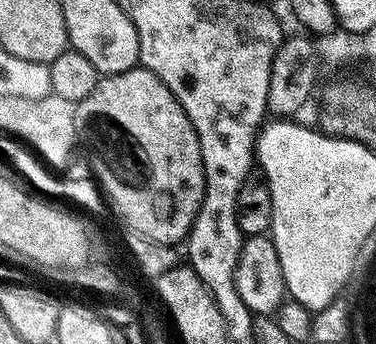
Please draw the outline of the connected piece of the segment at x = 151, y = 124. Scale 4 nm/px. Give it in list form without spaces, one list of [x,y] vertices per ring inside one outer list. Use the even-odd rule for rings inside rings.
[[[139,65],[124,73],[99,78],[98,84],[88,97],[75,104],[74,119],[86,119],[90,111],[107,111],[109,115],[114,115],[114,119],[126,123],[126,127],[130,127],[134,135],[138,135],[138,143],[142,143],[142,147],[146,147],[146,155],[150,155],[154,180],[162,183],[162,191],[166,191],[166,195],[170,195],[170,203],[174,203],[174,207],[170,207],[170,215],[174,215],[174,227],[170,227],[170,239],[175,239],[178,244],[181,244],[189,236],[194,219],[206,196],[206,170],[202,164],[202,150],[200,141],[196,137],[196,129],[192,121],[188,121],[180,101],[176,101],[168,85],[164,85],[164,81],[156,77],[156,73]]]

